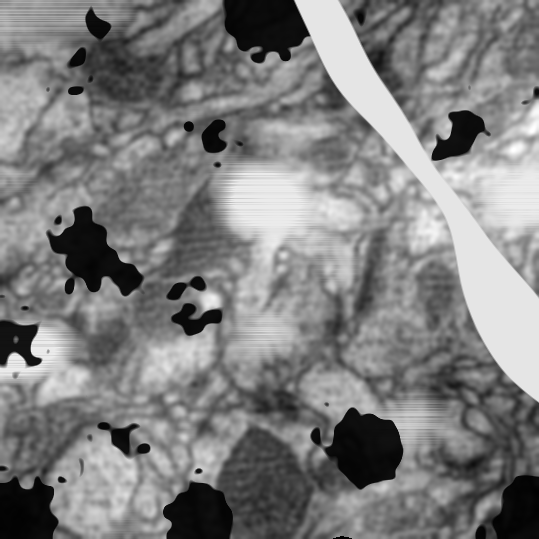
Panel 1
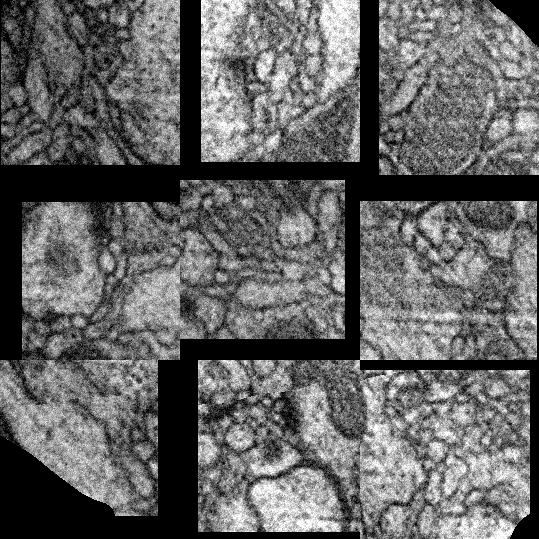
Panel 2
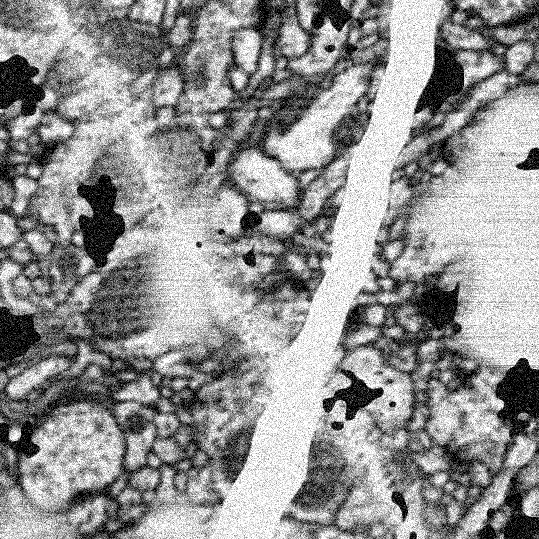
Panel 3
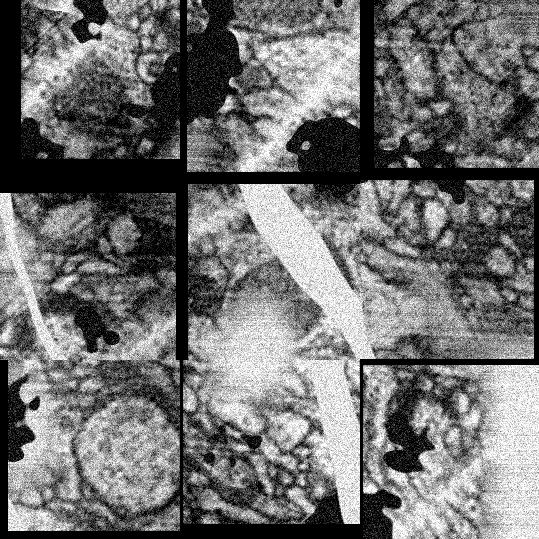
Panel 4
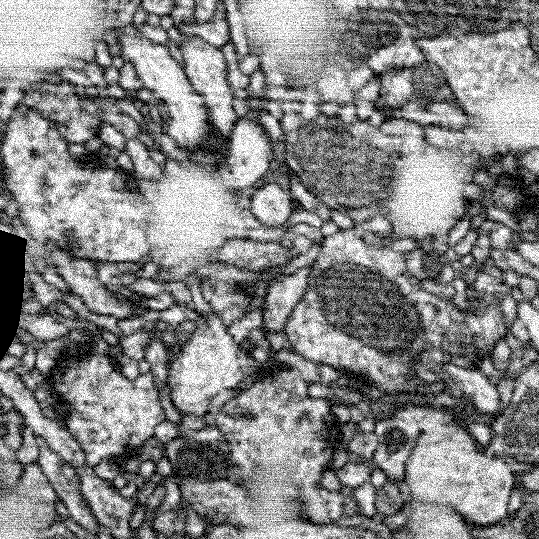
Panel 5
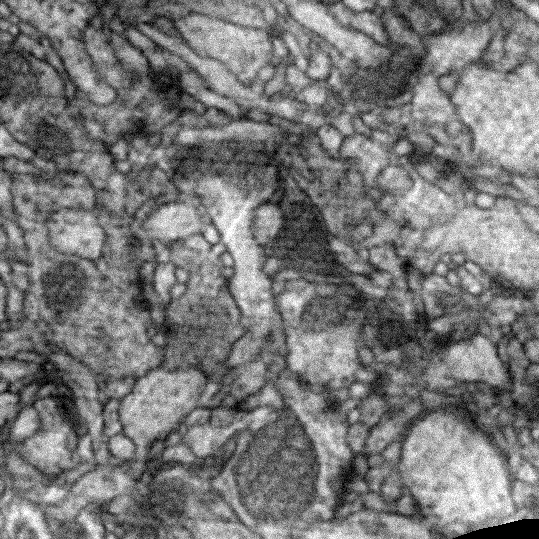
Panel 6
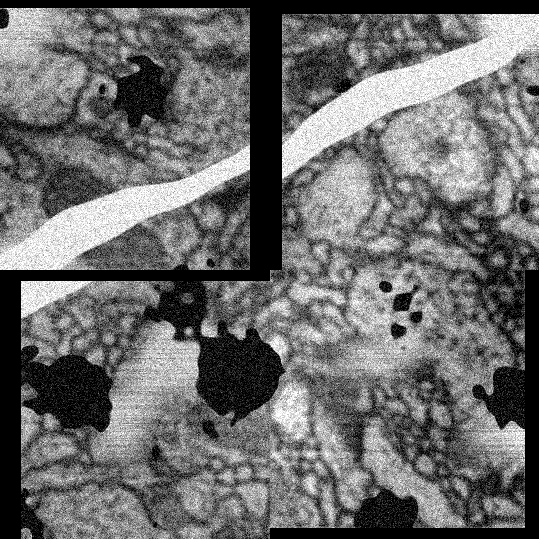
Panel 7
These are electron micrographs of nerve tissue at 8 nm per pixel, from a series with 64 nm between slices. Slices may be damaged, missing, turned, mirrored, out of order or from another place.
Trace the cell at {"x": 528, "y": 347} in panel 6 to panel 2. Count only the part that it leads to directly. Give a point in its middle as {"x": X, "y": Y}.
{"x": 400, "y": 524}

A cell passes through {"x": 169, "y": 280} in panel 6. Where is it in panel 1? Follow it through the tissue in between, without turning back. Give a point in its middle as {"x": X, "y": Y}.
{"x": 345, "y": 257}

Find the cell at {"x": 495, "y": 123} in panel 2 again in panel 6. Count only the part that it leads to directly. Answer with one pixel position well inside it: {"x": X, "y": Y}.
{"x": 320, "y": 68}

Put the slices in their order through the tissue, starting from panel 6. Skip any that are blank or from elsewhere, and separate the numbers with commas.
6, 1, 4, 3, 5, 7, 2

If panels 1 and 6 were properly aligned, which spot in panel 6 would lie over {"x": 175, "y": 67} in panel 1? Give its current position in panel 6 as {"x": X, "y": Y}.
{"x": 333, "y": 70}

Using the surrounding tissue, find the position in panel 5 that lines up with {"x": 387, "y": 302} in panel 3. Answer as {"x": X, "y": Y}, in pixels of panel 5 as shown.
{"x": 154, "y": 284}

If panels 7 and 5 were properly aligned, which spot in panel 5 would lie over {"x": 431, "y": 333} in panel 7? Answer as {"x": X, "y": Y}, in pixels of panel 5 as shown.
{"x": 78, "y": 193}

